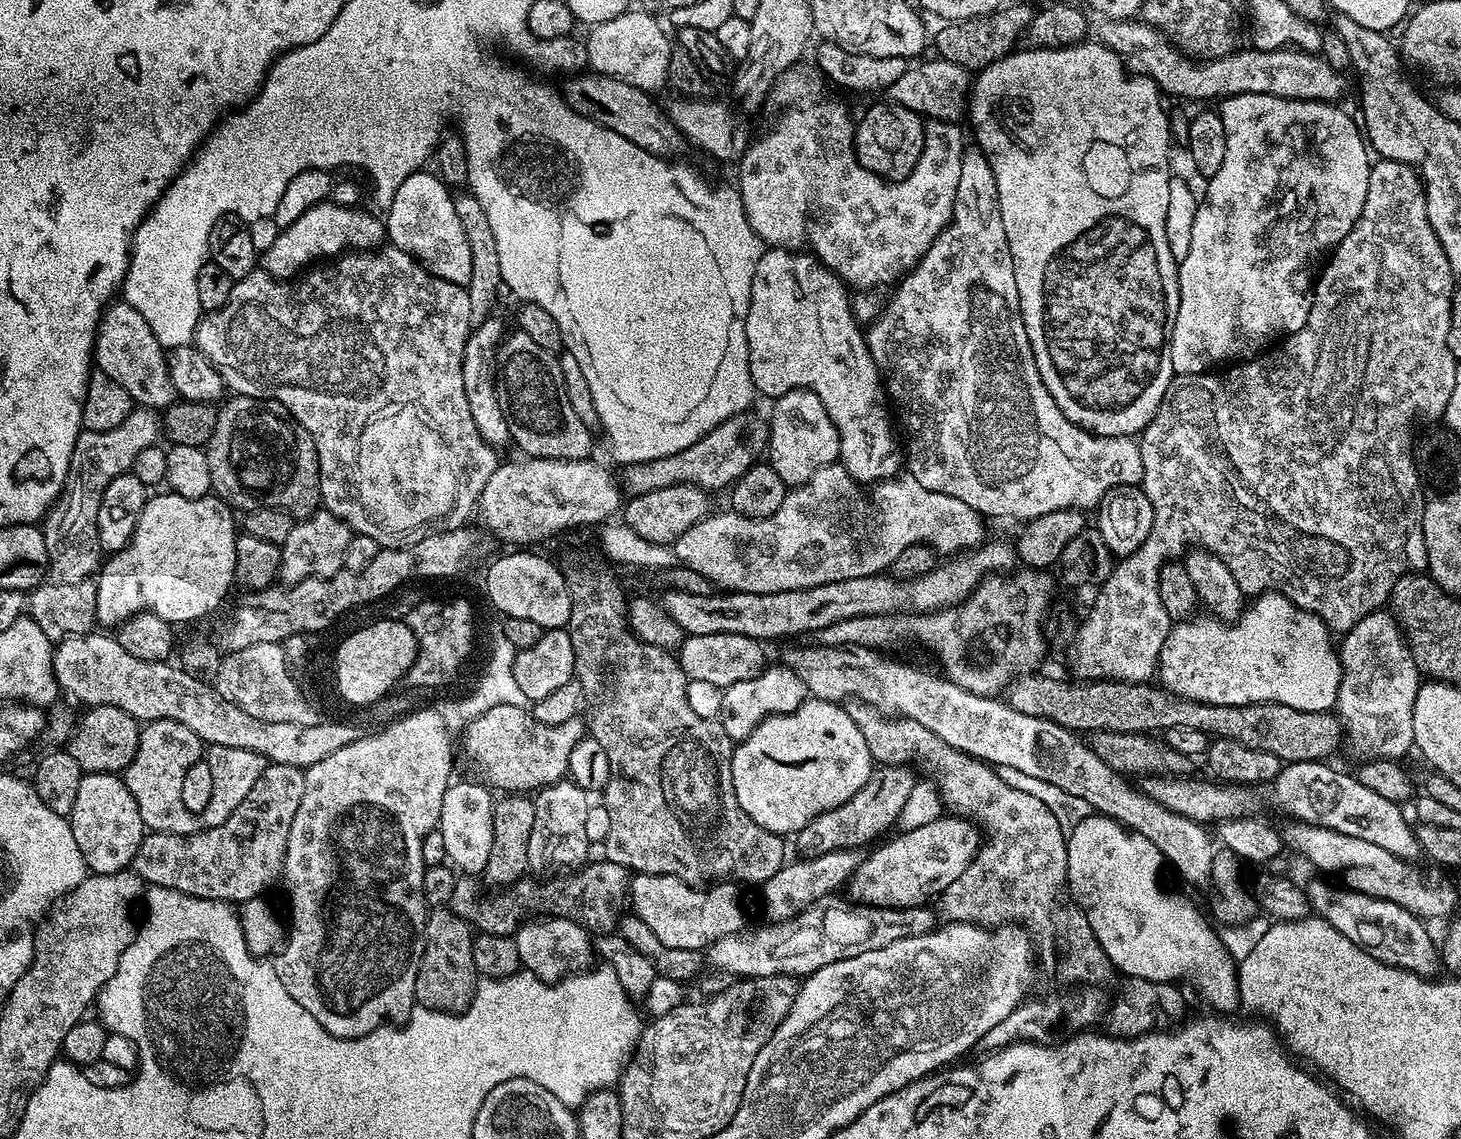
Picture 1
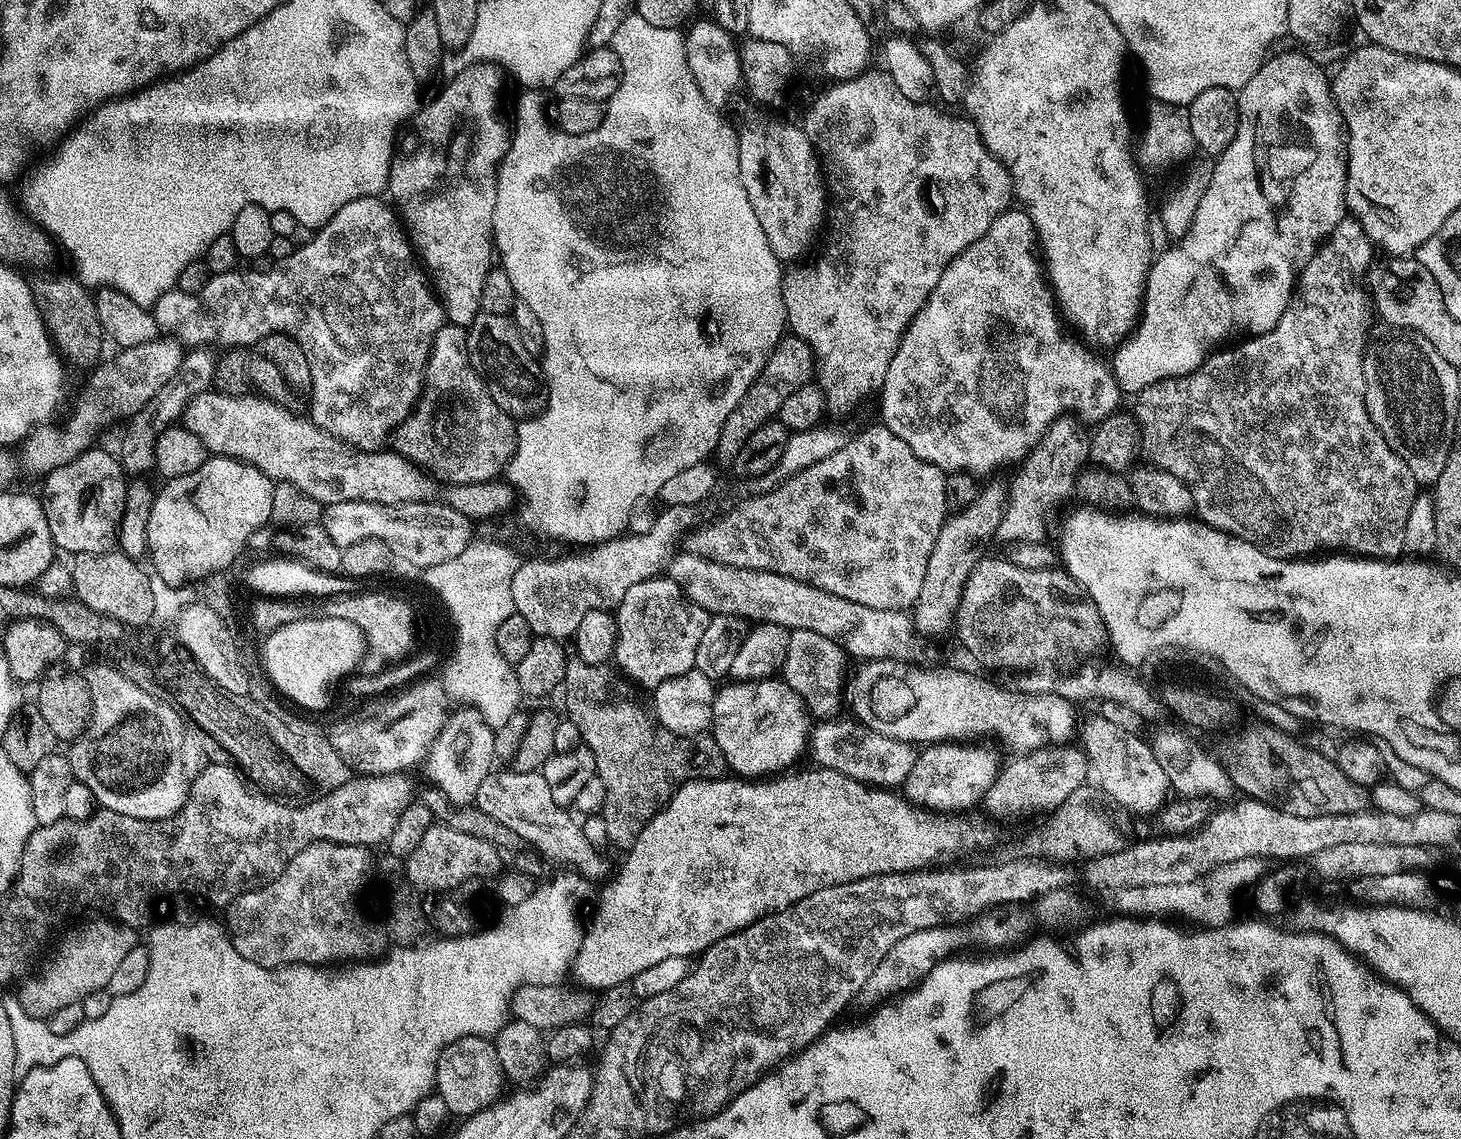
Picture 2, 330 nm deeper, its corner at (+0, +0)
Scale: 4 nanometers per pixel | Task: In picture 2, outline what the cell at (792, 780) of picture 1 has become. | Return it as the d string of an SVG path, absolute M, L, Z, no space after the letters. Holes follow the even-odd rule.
M780 678L731 683L717 687L710 729L711 736L718 742L718 750L722 750L725 765L731 771L733 768L736 771L733 773L740 778L764 778L791 769L795 765L792 763L805 753L810 735L810 713L802 698L798 698L798 694L794 694L794 690L790 690L790 686Z

